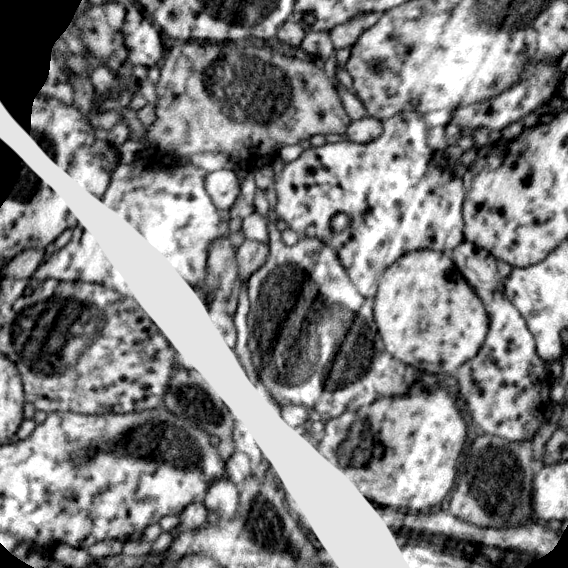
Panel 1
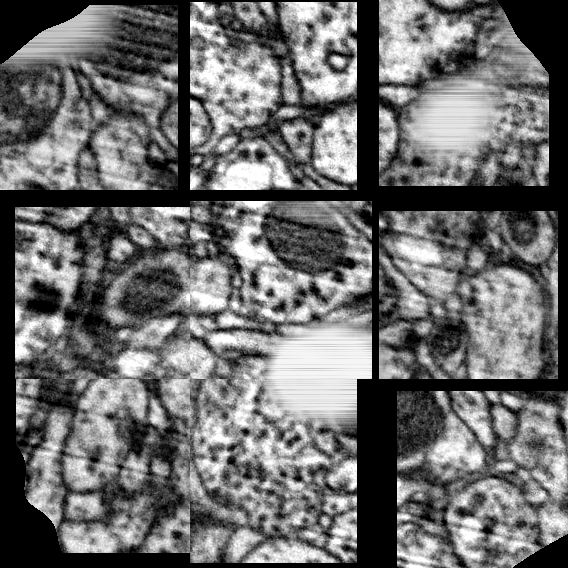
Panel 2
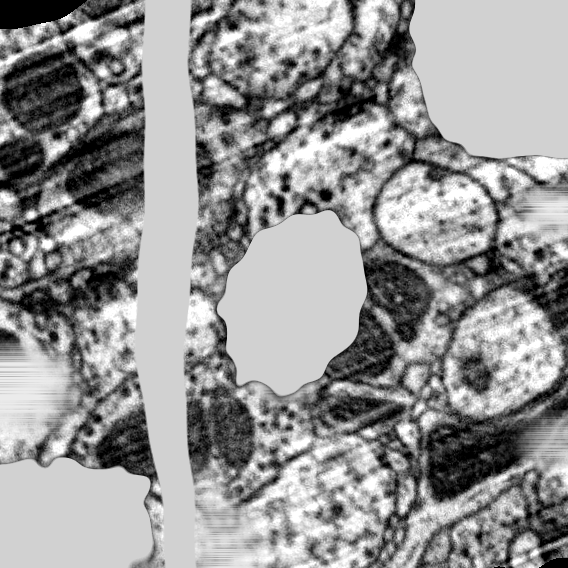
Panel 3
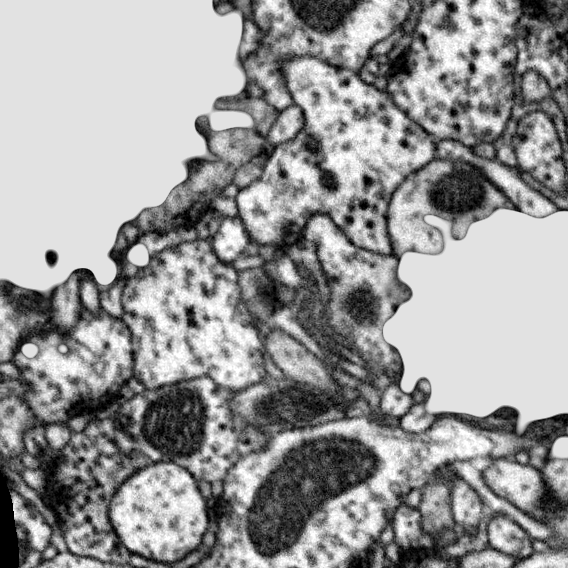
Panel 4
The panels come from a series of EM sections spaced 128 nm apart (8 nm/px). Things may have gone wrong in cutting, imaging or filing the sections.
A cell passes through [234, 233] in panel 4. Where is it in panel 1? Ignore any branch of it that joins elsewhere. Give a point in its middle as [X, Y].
[222, 186]

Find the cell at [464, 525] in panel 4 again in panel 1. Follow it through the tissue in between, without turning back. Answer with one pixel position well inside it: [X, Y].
[222, 498]

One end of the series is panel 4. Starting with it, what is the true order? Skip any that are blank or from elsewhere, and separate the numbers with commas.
4, 1, 3, 2

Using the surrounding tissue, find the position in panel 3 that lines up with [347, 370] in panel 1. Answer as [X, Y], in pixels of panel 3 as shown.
[406, 311]

